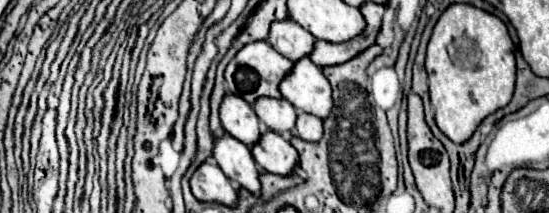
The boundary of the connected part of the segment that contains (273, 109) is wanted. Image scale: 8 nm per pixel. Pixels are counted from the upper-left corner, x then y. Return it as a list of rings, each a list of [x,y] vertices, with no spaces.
[[[259,98],[255,102],[255,112],[259,120],[265,124],[265,128],[273,132],[293,132],[295,130],[295,120],[297,120],[297,110],[287,102],[285,98]]]

